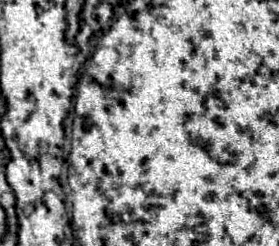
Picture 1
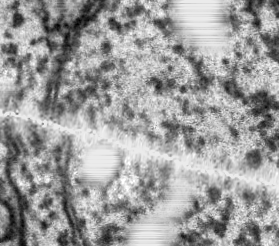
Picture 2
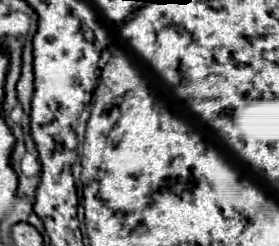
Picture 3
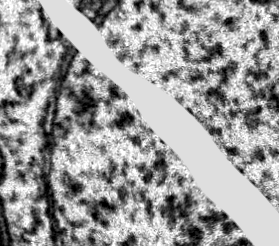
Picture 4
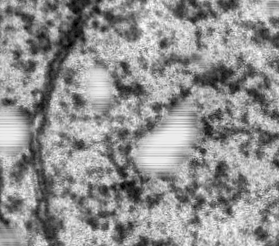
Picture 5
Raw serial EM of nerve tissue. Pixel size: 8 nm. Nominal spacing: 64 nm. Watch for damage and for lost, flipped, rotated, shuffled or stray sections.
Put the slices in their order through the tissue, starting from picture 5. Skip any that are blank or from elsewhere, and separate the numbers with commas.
5, 3, 4, 2, 1

